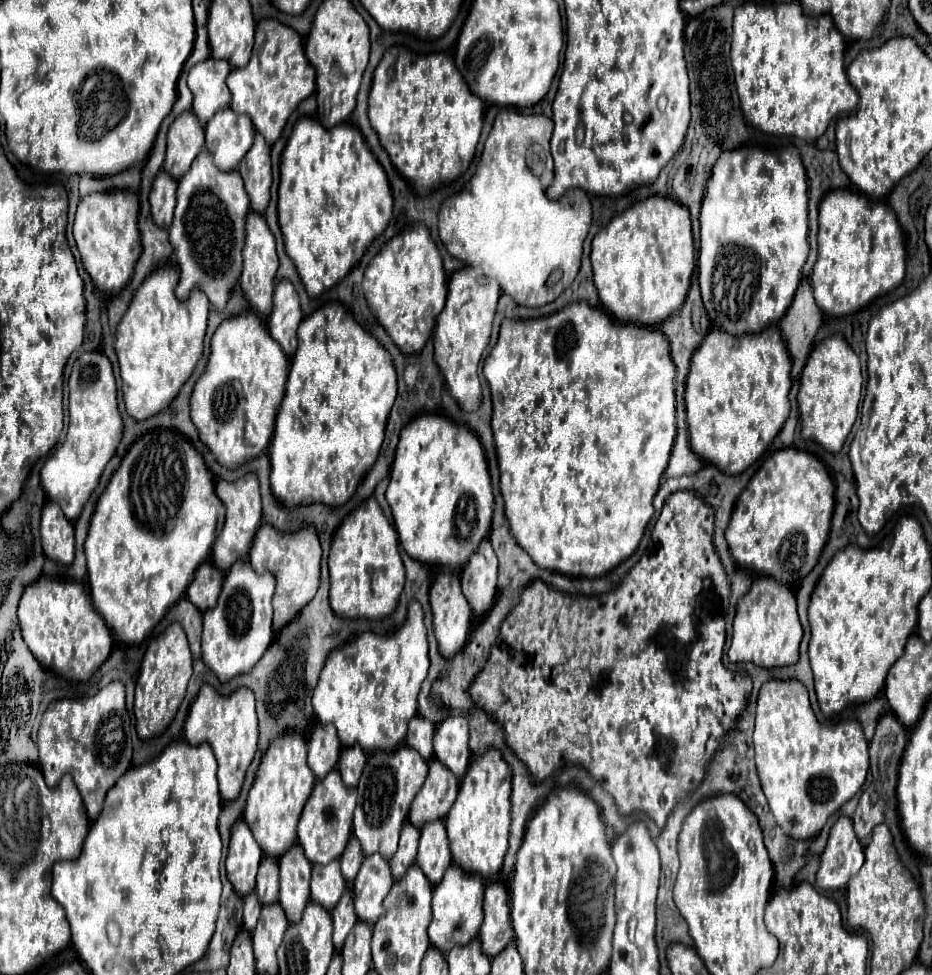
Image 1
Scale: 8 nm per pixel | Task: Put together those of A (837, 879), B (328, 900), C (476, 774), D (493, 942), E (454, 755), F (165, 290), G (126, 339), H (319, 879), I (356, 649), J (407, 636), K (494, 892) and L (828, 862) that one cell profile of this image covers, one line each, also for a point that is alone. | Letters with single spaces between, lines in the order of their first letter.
A L
B H
C
D K
E
F G
I J

